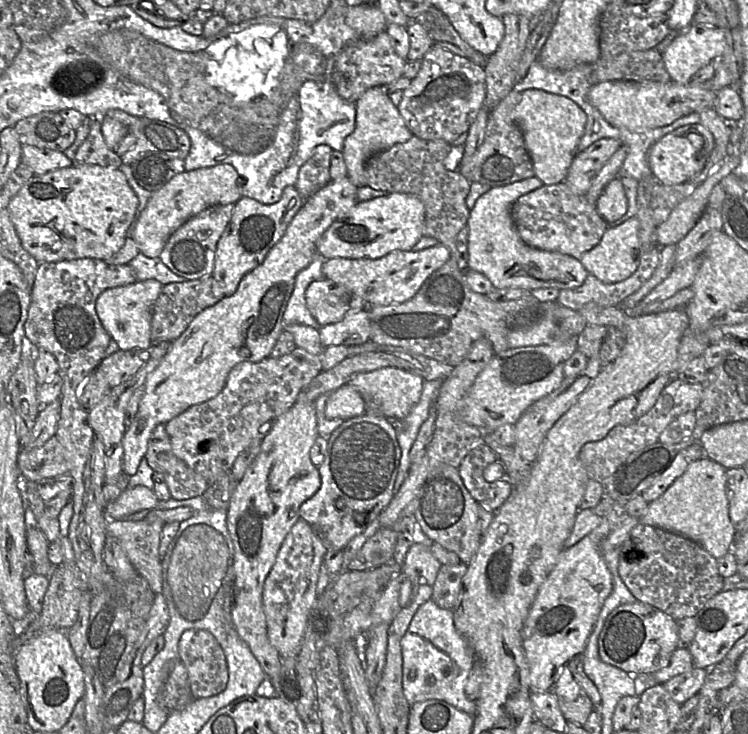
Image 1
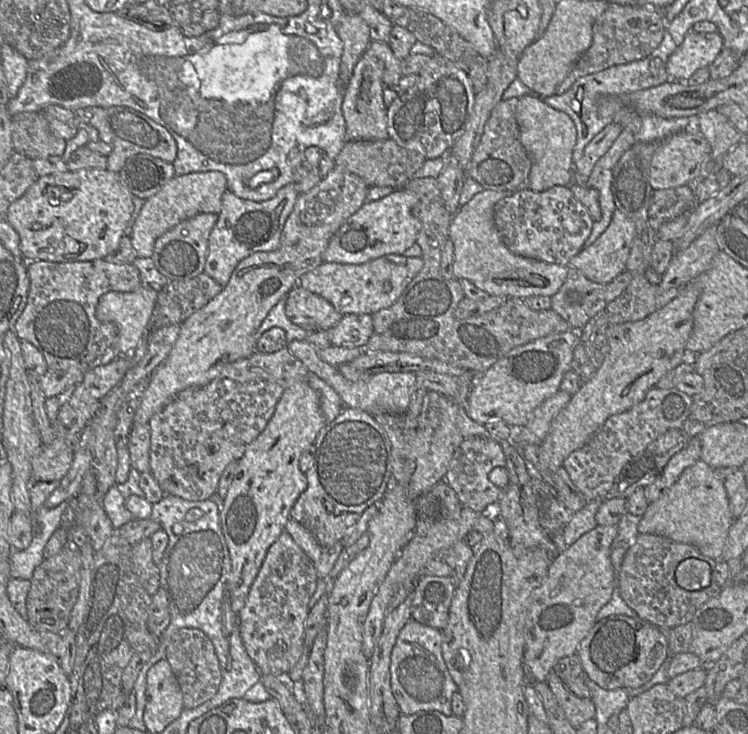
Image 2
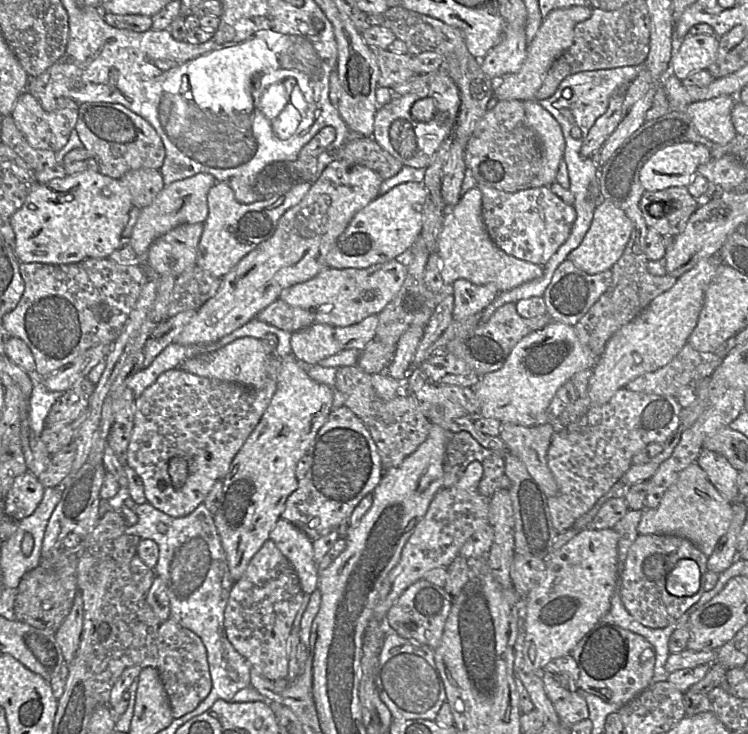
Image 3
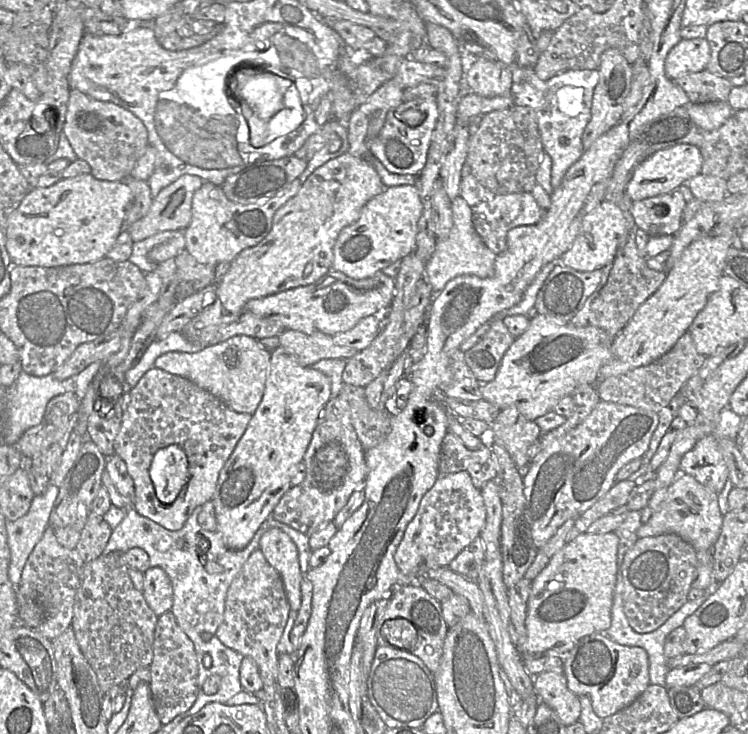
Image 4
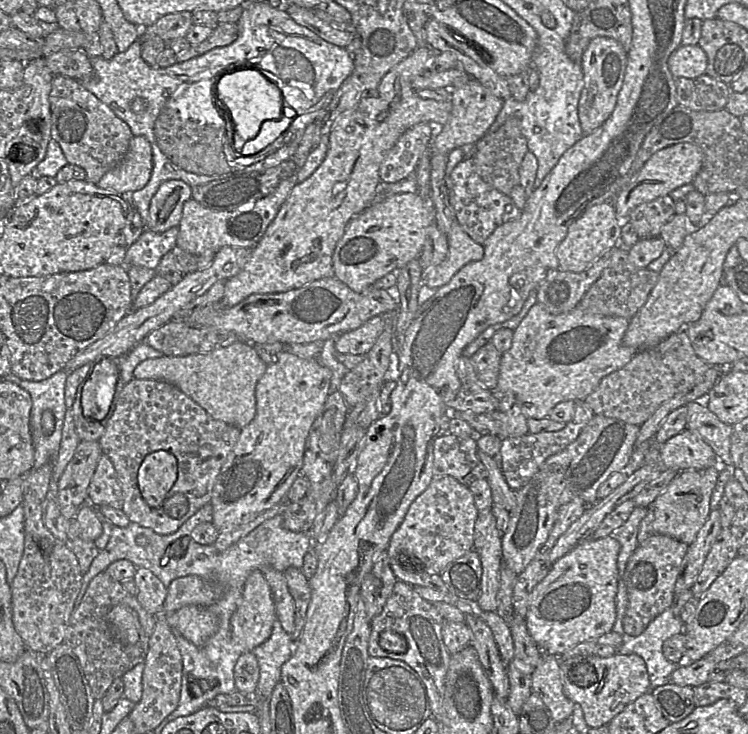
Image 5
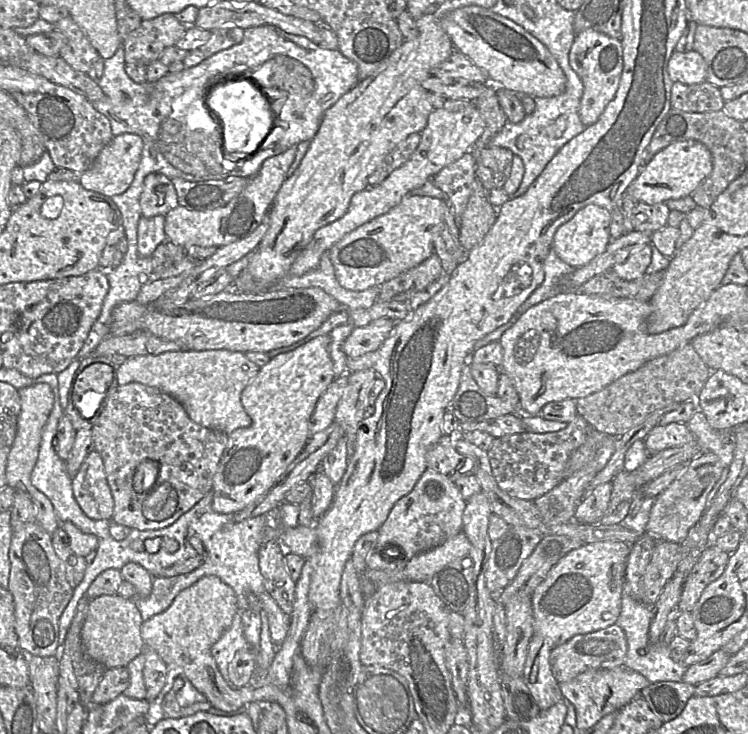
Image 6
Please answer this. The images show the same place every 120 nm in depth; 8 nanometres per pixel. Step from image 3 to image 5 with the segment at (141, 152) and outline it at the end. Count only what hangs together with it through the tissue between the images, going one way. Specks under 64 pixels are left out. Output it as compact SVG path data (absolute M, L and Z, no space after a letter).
M54 77L49 102L51 139L59 144L67 163L82 168L86 173L85 180L96 185L128 151L130 140L134 136L130 127L79 81L70 77Z

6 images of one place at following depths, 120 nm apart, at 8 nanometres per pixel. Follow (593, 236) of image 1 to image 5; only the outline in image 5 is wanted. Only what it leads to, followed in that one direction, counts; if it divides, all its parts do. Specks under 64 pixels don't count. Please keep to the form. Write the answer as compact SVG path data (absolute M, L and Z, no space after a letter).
M472 158L459 162L448 177L449 198L455 217L463 229L476 243L483 244L492 232L503 223L514 220L521 214L513 200L483 181Z

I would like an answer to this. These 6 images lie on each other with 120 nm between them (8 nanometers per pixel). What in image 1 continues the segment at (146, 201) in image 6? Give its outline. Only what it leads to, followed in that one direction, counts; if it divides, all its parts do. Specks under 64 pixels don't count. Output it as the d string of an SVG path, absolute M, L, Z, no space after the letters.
M219 164L177 174L160 189L152 192L137 220L132 239L142 254L149 258L159 257L168 238L176 229L209 207L235 204L242 197L243 184L243 179L230 164Z

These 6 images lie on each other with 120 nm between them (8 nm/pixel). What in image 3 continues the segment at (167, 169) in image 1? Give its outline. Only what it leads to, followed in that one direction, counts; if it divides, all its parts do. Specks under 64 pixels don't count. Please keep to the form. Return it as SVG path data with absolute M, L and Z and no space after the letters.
M156 169L132 170L119 180L128 188L132 205L139 209L150 205L166 186L160 171Z

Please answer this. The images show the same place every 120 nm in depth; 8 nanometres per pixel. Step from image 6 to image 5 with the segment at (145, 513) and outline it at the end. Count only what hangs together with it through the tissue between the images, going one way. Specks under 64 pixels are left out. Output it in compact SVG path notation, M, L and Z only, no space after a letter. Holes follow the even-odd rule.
M132 379L123 385L112 402L110 415L104 418L105 431L98 440L102 453L112 462L124 495L122 510L131 522L152 529L158 534L171 534L201 507L210 503L213 488L229 453L234 448L241 428L212 418L200 405L174 385L151 379ZM155 451L172 453L178 463L177 479L159 506L151 506L141 495L138 470L144 458Z

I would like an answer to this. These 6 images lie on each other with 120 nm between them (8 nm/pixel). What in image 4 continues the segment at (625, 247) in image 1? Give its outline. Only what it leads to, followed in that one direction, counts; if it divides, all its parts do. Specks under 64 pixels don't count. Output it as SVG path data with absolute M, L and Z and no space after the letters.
M604 200L583 218L580 232L571 248L560 259L560 264L580 272L602 269L614 260L627 231L628 222L622 210L616 204Z

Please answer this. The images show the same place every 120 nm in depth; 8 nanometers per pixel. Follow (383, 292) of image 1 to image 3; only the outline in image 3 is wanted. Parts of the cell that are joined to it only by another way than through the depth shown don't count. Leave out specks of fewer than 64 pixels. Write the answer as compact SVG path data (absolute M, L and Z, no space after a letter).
M396 259L363 269L336 269L327 266L313 278L283 290L279 299L291 306L300 307L309 311L314 318L314 323L328 324L333 328L346 327L359 323L370 315L378 315L397 295L405 281L407 273L408 266L399 263Z

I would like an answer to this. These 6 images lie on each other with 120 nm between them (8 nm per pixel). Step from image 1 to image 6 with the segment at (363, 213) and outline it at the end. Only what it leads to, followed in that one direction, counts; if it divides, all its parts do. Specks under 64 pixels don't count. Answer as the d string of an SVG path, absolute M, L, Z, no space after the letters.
M407 195L387 213L346 234L329 251L339 284L352 291L379 287L425 261L433 253L433 239L447 207L437 198Z

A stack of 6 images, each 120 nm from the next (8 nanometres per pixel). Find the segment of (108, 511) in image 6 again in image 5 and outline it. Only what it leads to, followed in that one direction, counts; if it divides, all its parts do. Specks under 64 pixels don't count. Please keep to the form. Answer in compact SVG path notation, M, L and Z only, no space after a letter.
M102 454L88 487L89 503L96 507L122 509L124 495L111 460Z

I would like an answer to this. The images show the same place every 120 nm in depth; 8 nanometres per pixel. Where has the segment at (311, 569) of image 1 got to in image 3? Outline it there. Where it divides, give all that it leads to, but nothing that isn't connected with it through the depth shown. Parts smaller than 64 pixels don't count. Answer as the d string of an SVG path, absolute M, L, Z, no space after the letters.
M267 540L250 560L242 577L231 587L224 627L233 647L265 678L276 681L288 673L288 641L304 599L292 564L275 543Z

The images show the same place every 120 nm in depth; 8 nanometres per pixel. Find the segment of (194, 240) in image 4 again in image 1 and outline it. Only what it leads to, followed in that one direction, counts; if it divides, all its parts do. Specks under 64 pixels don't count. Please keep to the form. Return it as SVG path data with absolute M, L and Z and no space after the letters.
M289 185L284 188L280 200L274 204L263 204L244 196L234 204L231 219L217 243L211 274L225 296L233 295L242 278L264 261L269 250L285 234L303 202L295 185Z

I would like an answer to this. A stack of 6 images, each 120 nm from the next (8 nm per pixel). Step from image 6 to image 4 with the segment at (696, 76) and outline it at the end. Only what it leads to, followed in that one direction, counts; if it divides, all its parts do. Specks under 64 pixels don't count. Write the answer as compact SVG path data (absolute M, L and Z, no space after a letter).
M681 38L666 58L666 75L675 80L686 74L703 71L707 68L710 55L710 46L706 38Z

